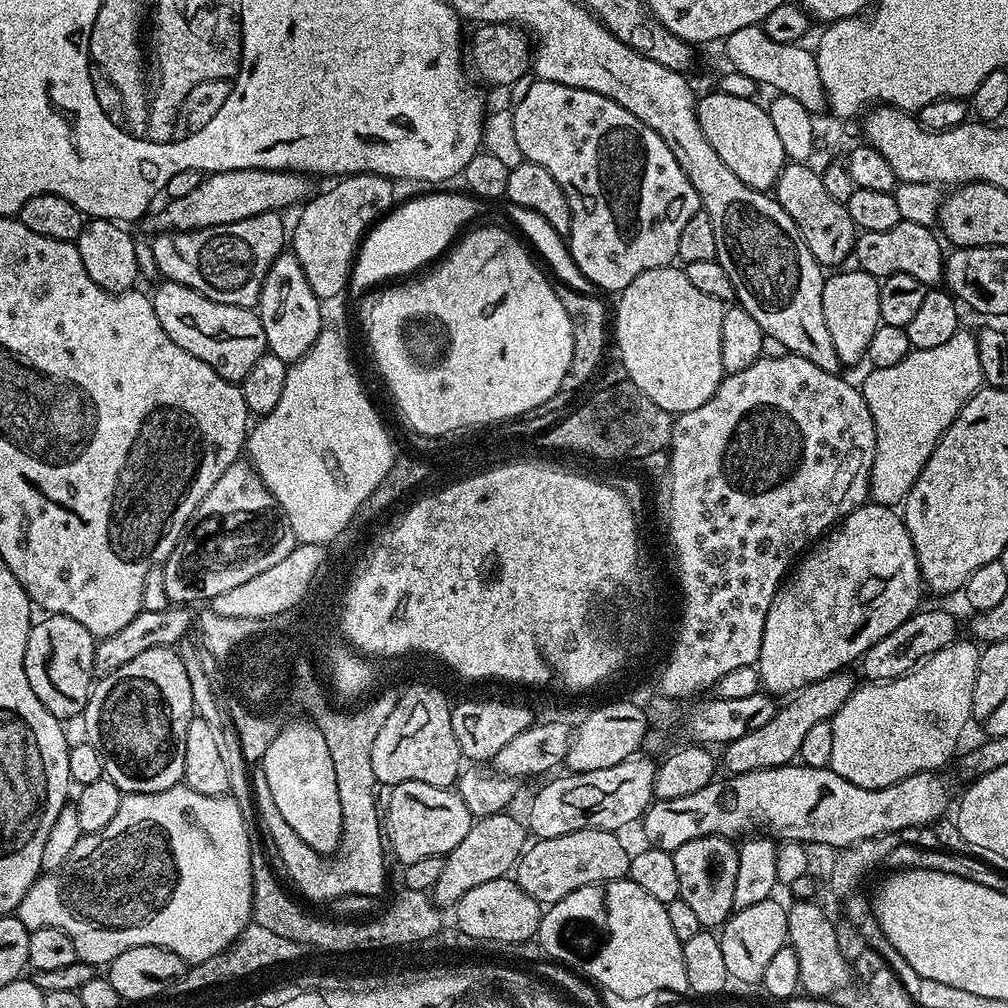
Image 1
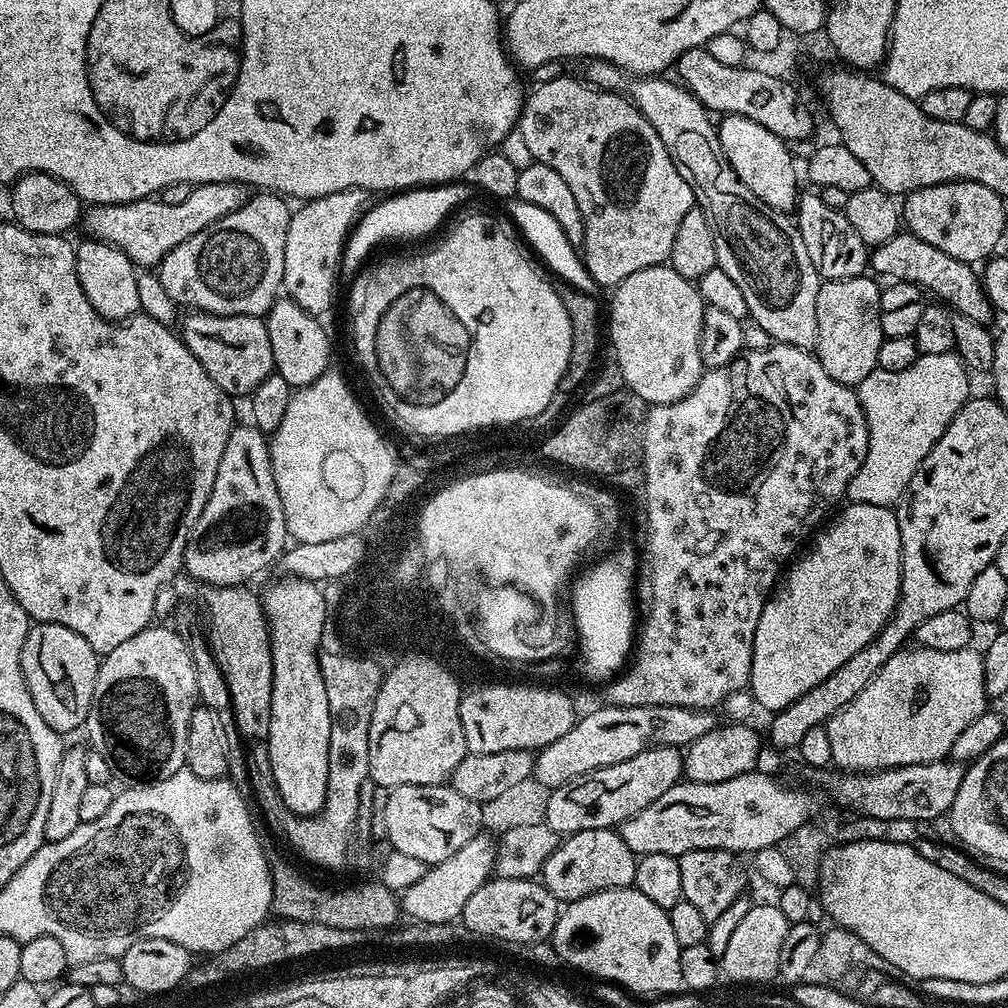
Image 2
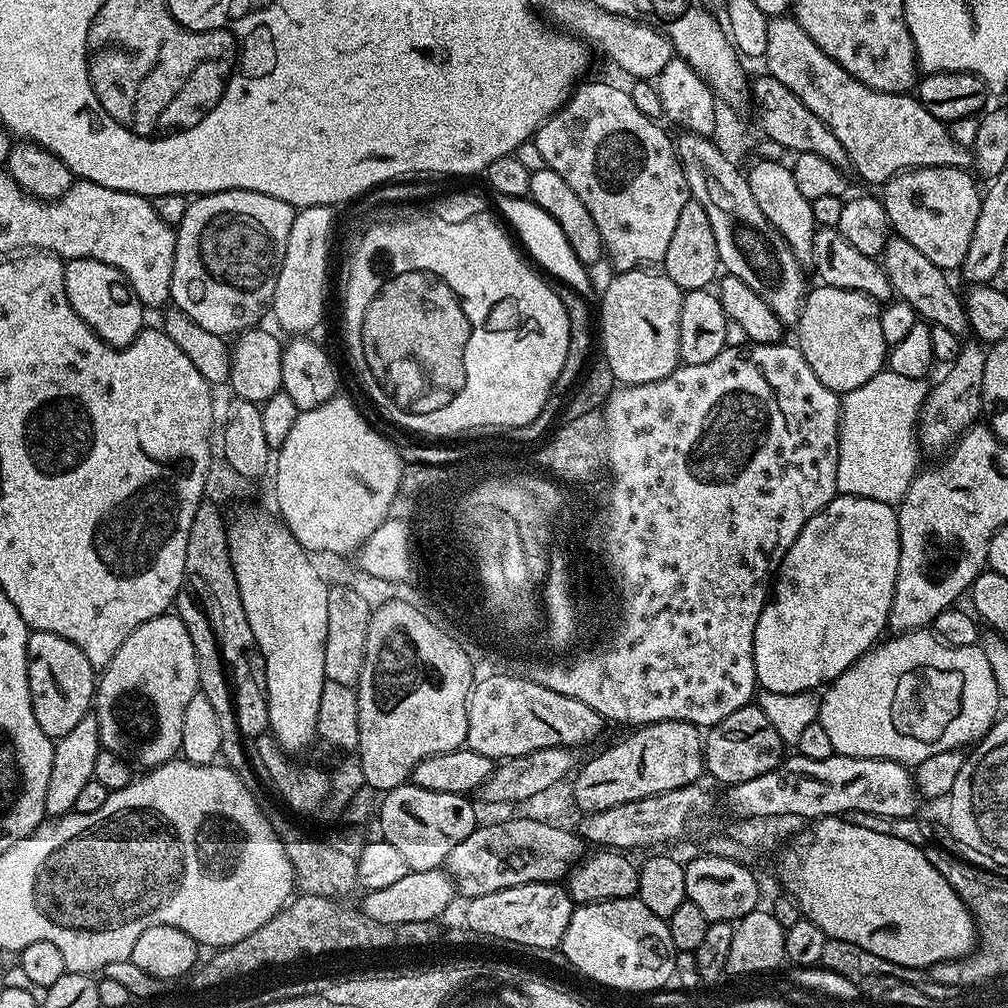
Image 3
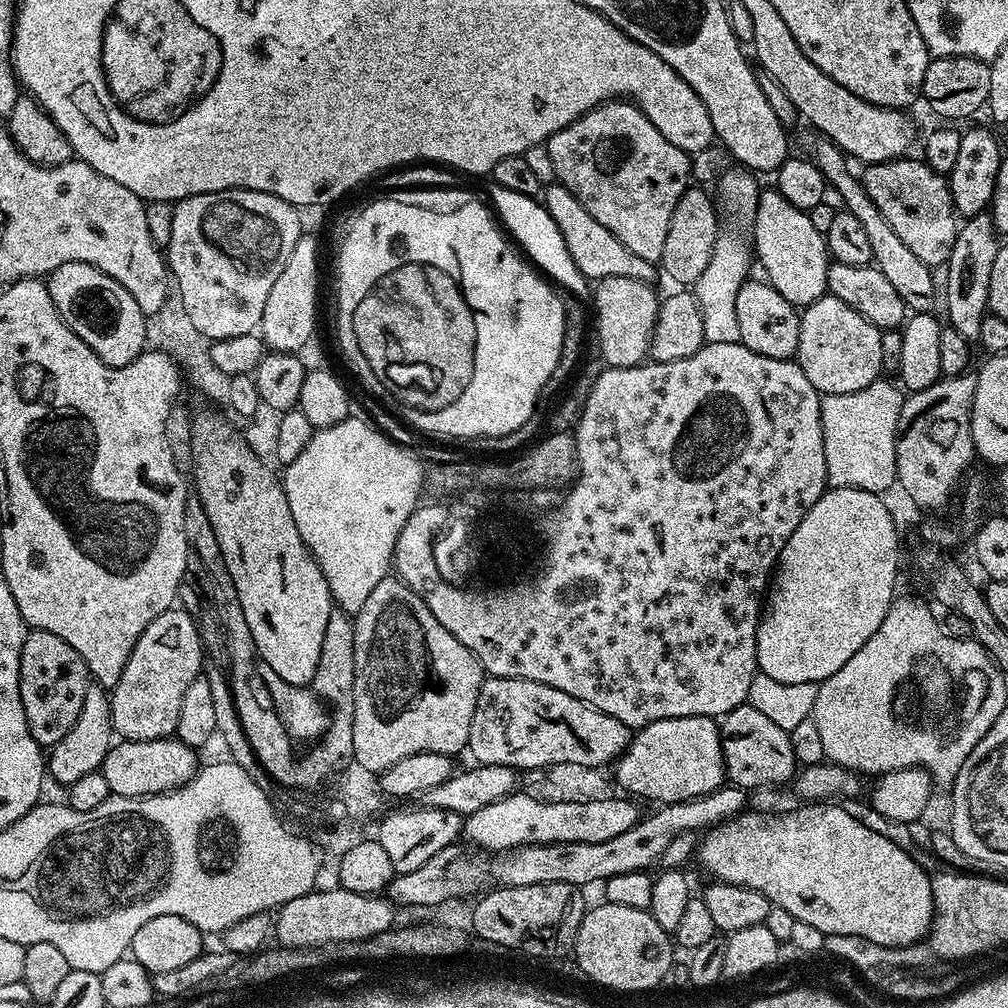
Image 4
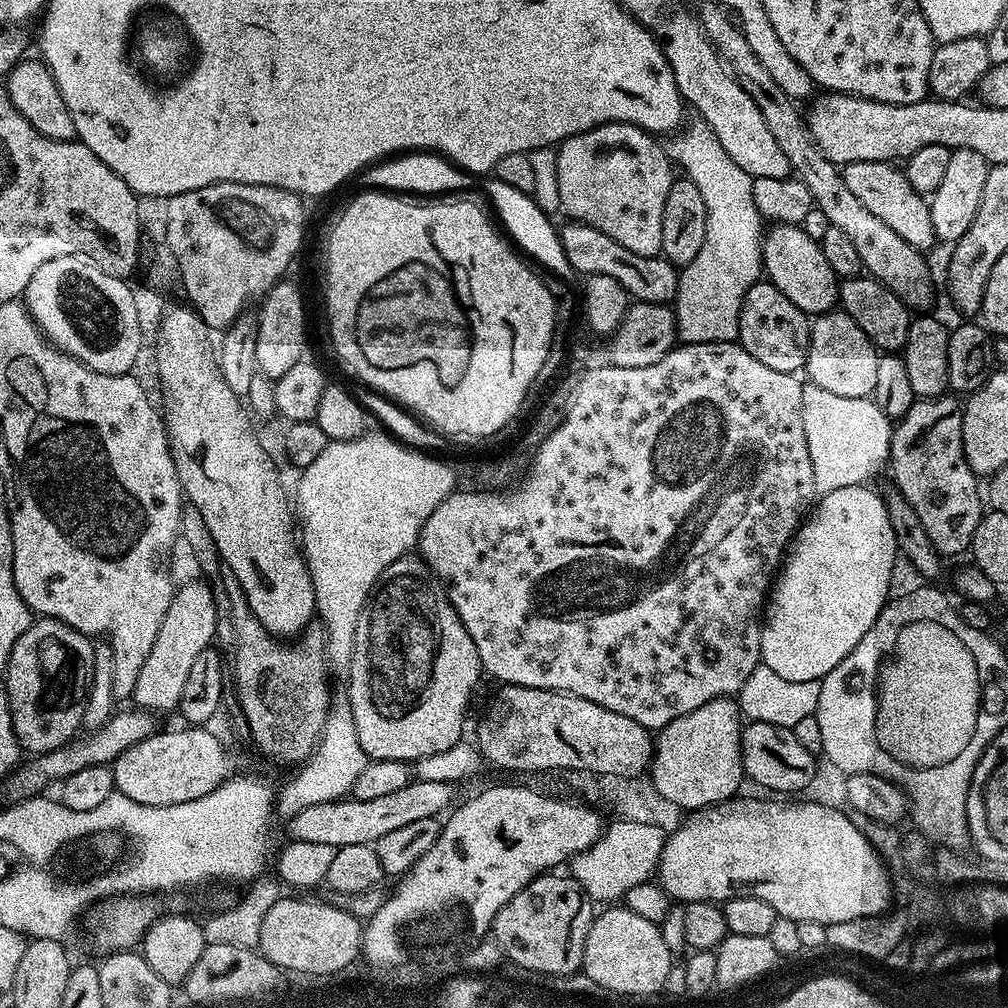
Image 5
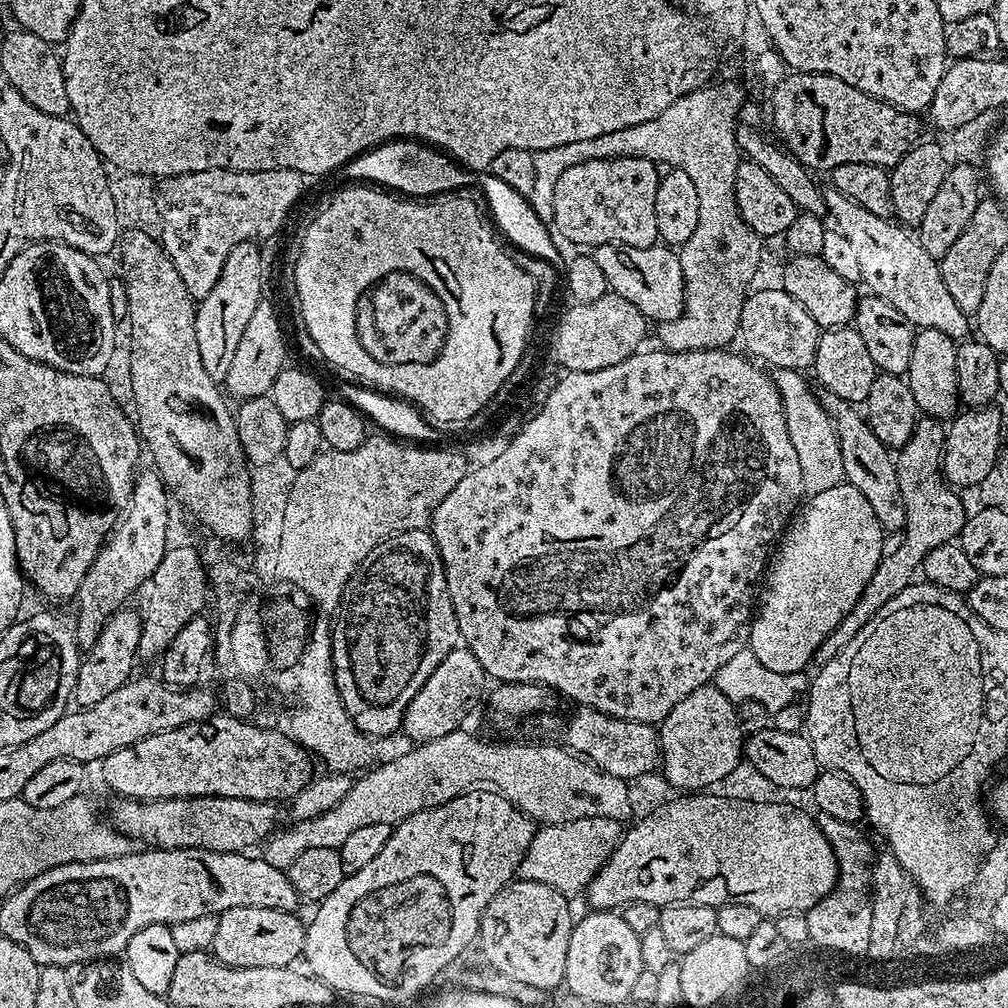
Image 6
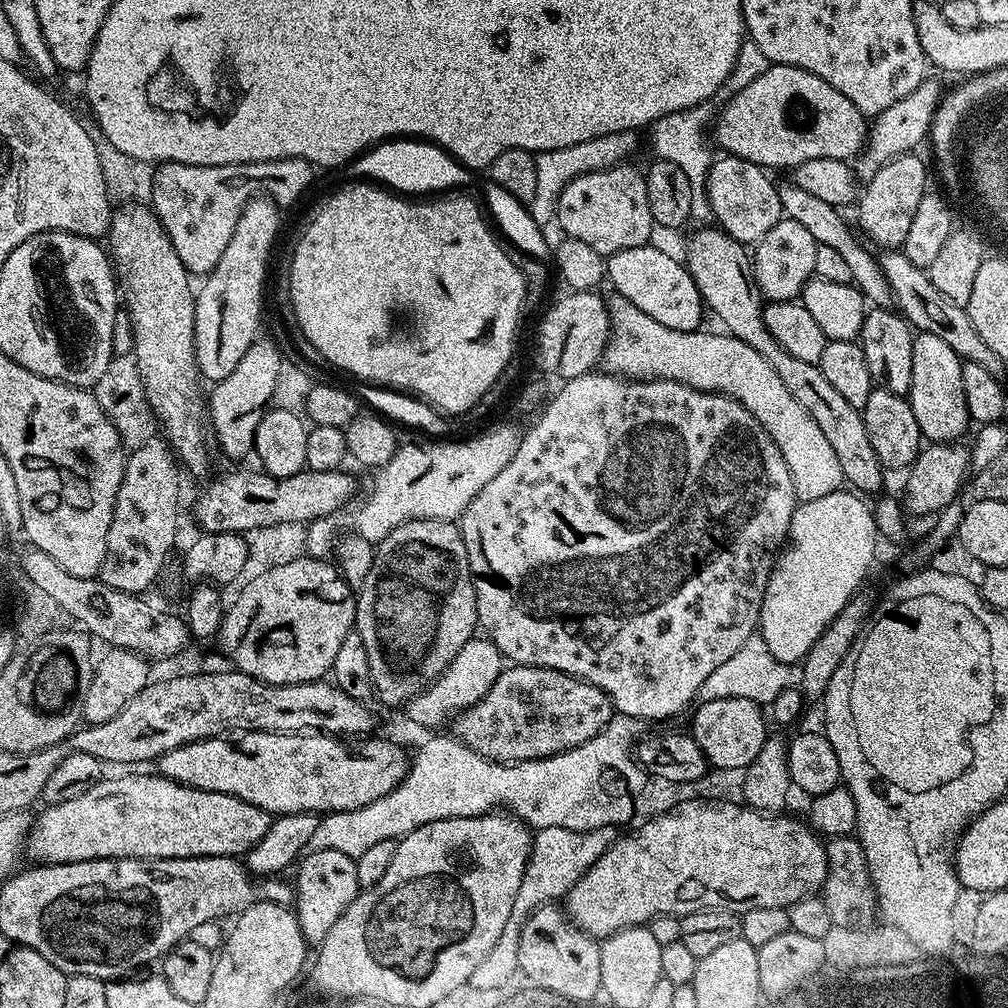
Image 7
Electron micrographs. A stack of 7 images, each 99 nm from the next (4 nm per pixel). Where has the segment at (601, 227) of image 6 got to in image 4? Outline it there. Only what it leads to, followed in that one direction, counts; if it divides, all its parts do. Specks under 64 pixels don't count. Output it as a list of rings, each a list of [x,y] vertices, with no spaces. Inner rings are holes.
[[[623,99],[590,109],[551,136],[546,147],[558,183],[566,186],[626,250],[634,250],[638,258],[659,262],[674,206],[690,186],[689,153],[678,150],[640,108]]]

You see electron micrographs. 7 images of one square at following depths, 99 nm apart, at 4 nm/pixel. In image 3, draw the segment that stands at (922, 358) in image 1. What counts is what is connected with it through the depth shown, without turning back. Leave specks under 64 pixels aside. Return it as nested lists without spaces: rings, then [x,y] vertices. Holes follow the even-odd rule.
[[[882,370],[870,382],[843,393],[840,402],[840,445],[838,446],[838,478],[836,490],[841,496],[861,496],[874,502],[896,506],[904,499],[910,482],[921,467],[922,449],[917,439],[917,425],[929,385],[918,378],[902,378],[902,374]]]

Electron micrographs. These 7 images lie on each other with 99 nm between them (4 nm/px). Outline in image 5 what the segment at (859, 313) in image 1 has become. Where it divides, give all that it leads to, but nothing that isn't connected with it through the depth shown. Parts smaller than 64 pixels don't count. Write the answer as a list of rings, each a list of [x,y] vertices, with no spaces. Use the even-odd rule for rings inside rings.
[[[843,310],[823,312],[810,324],[807,379],[842,398],[871,397],[878,371],[878,350],[870,338]]]

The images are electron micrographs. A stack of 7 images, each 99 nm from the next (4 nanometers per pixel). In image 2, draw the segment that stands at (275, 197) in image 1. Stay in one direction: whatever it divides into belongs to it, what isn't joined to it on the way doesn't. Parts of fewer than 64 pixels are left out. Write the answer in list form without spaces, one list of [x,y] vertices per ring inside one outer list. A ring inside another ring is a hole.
[[[226,182],[225,184],[198,184],[189,192],[192,193],[185,200],[176,200],[173,204],[167,204],[166,201],[160,200],[164,198],[145,198],[142,200],[131,200],[125,204],[98,204],[89,207],[83,213],[82,228],[88,231],[85,233],[91,239],[101,240],[107,244],[118,246],[118,250],[122,250],[122,254],[126,254],[126,258],[130,258],[133,264],[139,266],[141,269],[155,269],[164,261],[166,254],[170,254],[170,250],[174,250],[174,246],[186,242],[186,238],[198,234],[198,230],[206,230],[206,226],[210,226],[214,222],[221,220],[226,214],[238,210],[248,201],[250,195],[249,189],[245,185],[235,184],[234,182]]]

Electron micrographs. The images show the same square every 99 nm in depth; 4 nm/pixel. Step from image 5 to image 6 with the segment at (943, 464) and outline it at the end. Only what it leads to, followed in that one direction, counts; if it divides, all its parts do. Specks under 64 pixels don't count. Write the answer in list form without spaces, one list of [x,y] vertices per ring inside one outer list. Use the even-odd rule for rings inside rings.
[[[921,417],[915,426],[910,441],[896,454],[896,473],[899,492],[906,508],[906,524],[902,539],[904,544],[898,550],[887,551],[880,560],[878,568],[871,575],[863,594],[852,607],[846,618],[827,636],[826,642],[819,647],[814,660],[817,665],[826,664],[836,657],[846,646],[853,644],[863,633],[869,621],[890,603],[902,589],[911,585],[912,574],[919,571],[924,558],[932,549],[955,541],[968,517],[961,496],[947,481],[943,480],[940,470],[941,454],[944,450],[943,425],[933,417]]]

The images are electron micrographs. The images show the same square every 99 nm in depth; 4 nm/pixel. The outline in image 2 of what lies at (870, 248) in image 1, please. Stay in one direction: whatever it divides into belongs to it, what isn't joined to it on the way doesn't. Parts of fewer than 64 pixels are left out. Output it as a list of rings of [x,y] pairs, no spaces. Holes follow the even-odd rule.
[[[902,230],[897,236],[890,238],[890,242],[875,245],[870,252],[870,268],[877,277],[888,276],[884,278],[919,284],[925,293],[932,295],[933,292],[936,295],[933,297],[947,305],[953,313],[979,324],[993,323],[994,309],[984,292],[977,269],[966,262],[958,262],[958,258],[950,258],[950,254],[938,250],[938,246],[930,246],[930,242],[922,242],[922,238],[918,238],[913,232]]]

